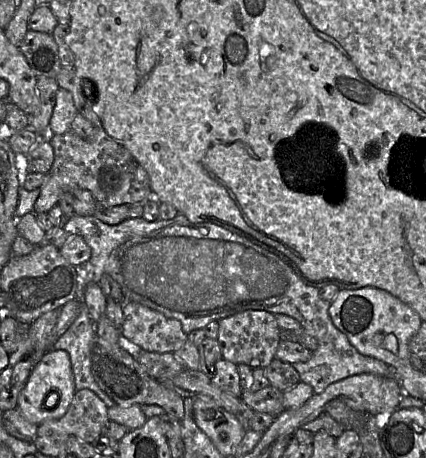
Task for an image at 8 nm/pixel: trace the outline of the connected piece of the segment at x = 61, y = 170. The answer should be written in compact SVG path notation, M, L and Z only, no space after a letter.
M94 125L93 134L87 139L69 130L64 134L55 134L50 143L54 149L54 162L40 188L40 195L33 209L35 214L48 213L65 192L78 188L90 191L98 203L107 206L131 205L144 202L152 196L145 169L129 150L106 133L103 126Z

